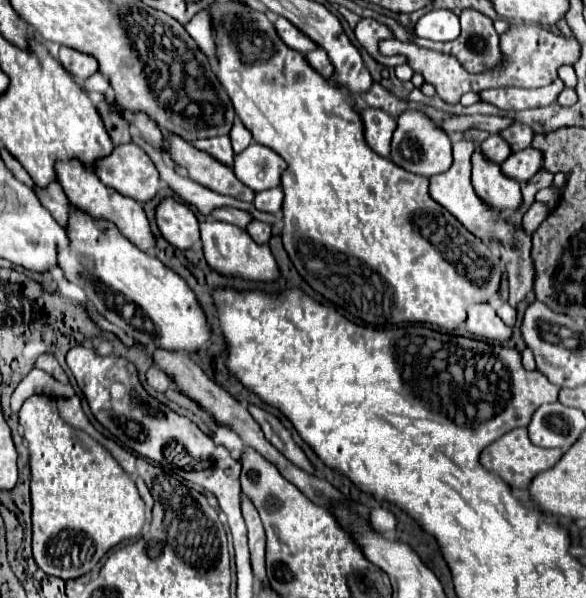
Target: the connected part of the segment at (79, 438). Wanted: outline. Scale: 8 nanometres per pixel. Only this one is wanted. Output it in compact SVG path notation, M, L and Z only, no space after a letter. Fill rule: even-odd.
M32 395L20 409L20 425L30 445L32 469L32 551L38 567L60 579L76 579L92 571L108 549L120 541L138 537L144 527L144 501L130 475L116 463L108 449L94 441L88 433L70 427L56 409L56 399Z

